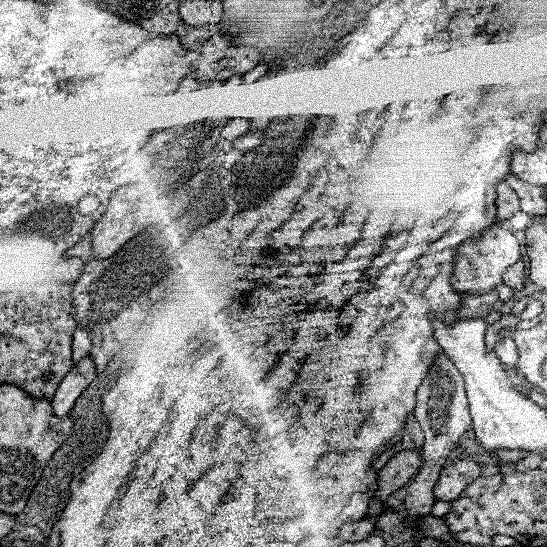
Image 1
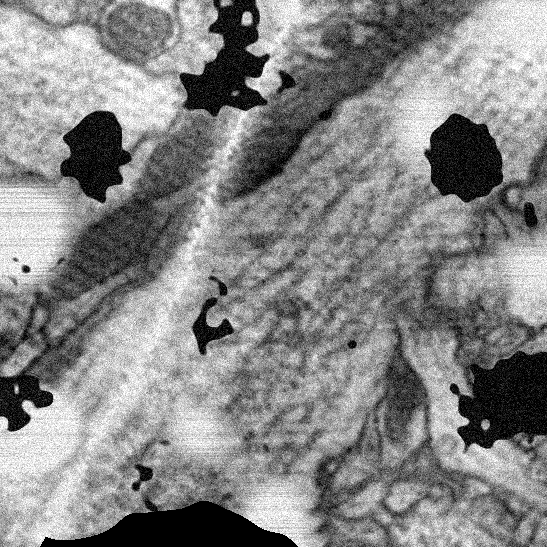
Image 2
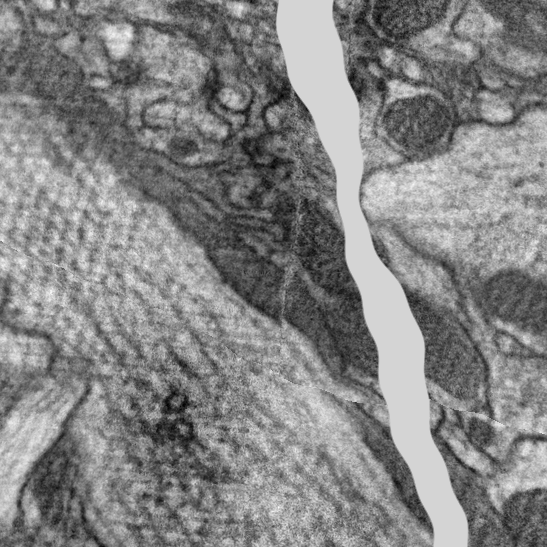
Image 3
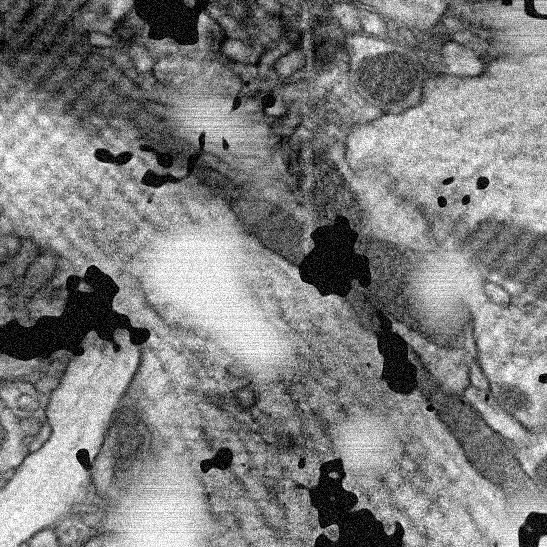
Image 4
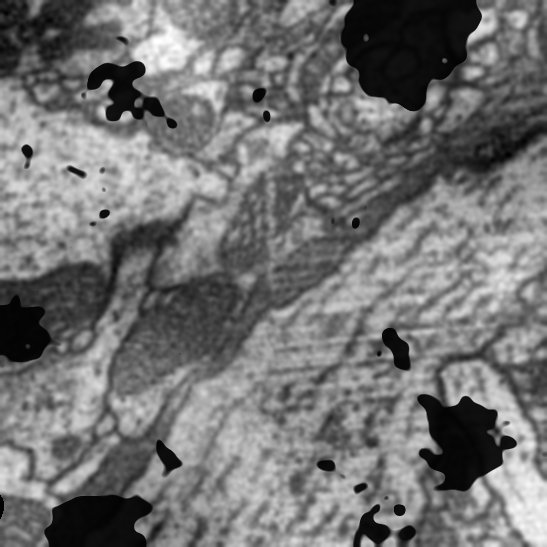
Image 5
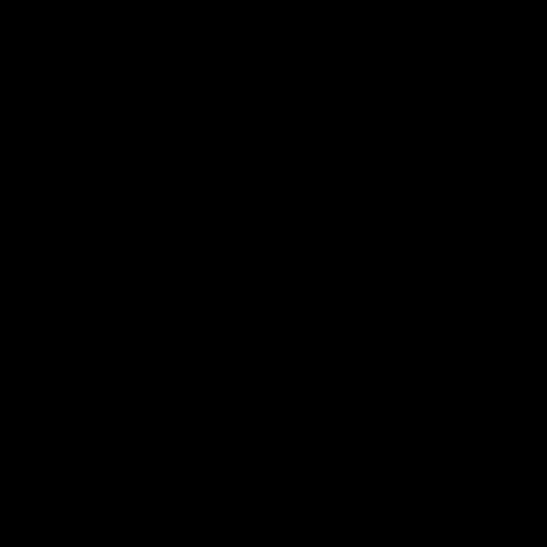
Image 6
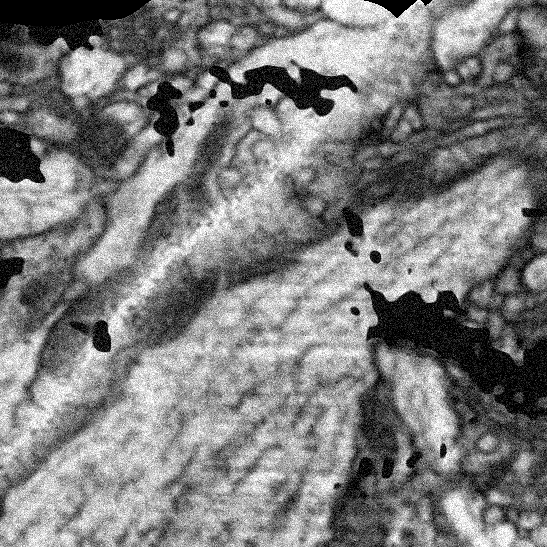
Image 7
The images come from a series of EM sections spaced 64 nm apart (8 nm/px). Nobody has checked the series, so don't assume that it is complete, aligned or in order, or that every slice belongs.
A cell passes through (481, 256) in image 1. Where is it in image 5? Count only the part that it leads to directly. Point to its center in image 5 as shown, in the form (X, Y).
(514, 348)

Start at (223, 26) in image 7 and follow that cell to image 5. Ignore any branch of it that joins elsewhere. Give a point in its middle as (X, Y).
(301, 5)

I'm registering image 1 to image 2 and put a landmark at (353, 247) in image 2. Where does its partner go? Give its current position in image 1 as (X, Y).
(370, 249)

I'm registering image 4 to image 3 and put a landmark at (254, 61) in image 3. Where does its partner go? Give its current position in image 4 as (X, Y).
(264, 13)

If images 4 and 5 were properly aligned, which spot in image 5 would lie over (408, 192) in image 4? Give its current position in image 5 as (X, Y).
(169, 236)

